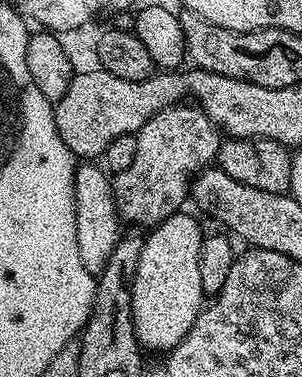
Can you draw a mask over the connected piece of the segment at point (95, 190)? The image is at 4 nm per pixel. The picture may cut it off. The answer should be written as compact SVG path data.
M83 163L75 170L75 182L73 183L75 192L75 222L77 223L77 252L81 255L81 263L85 271L99 274L105 271L106 264L110 261L110 255L121 236L121 218L115 210L115 195L113 192L113 181L106 168L99 163Z

